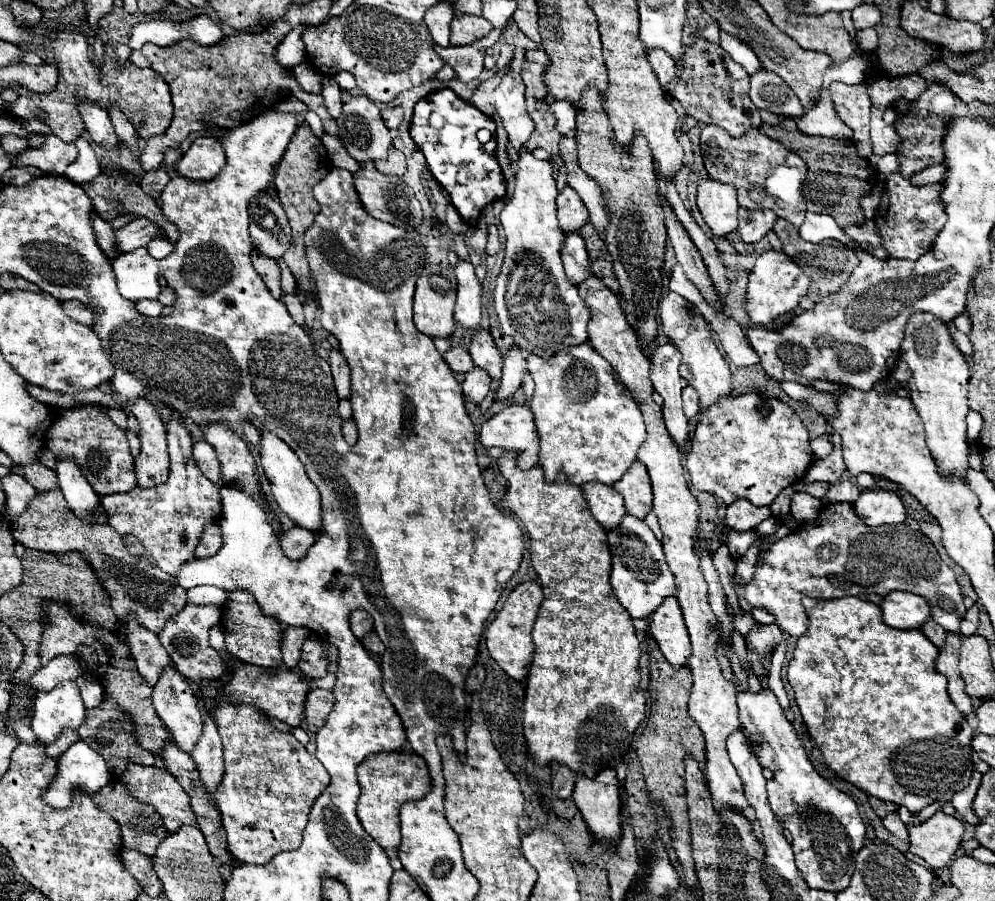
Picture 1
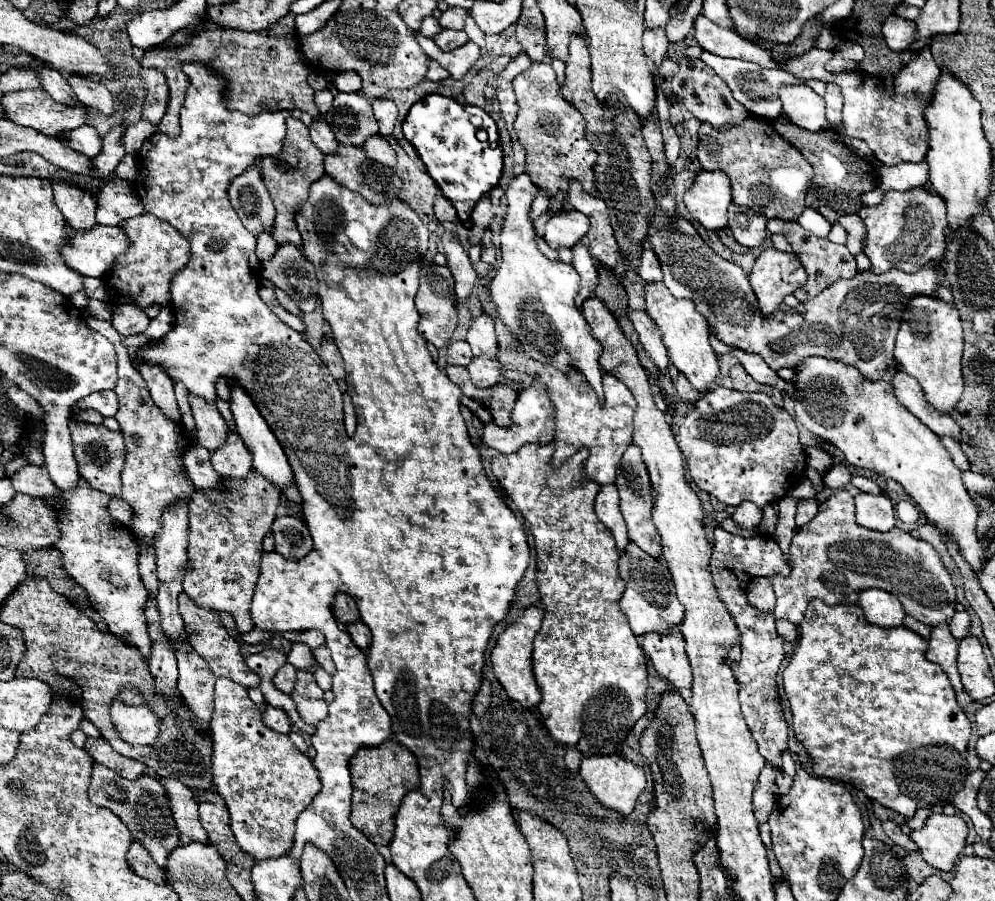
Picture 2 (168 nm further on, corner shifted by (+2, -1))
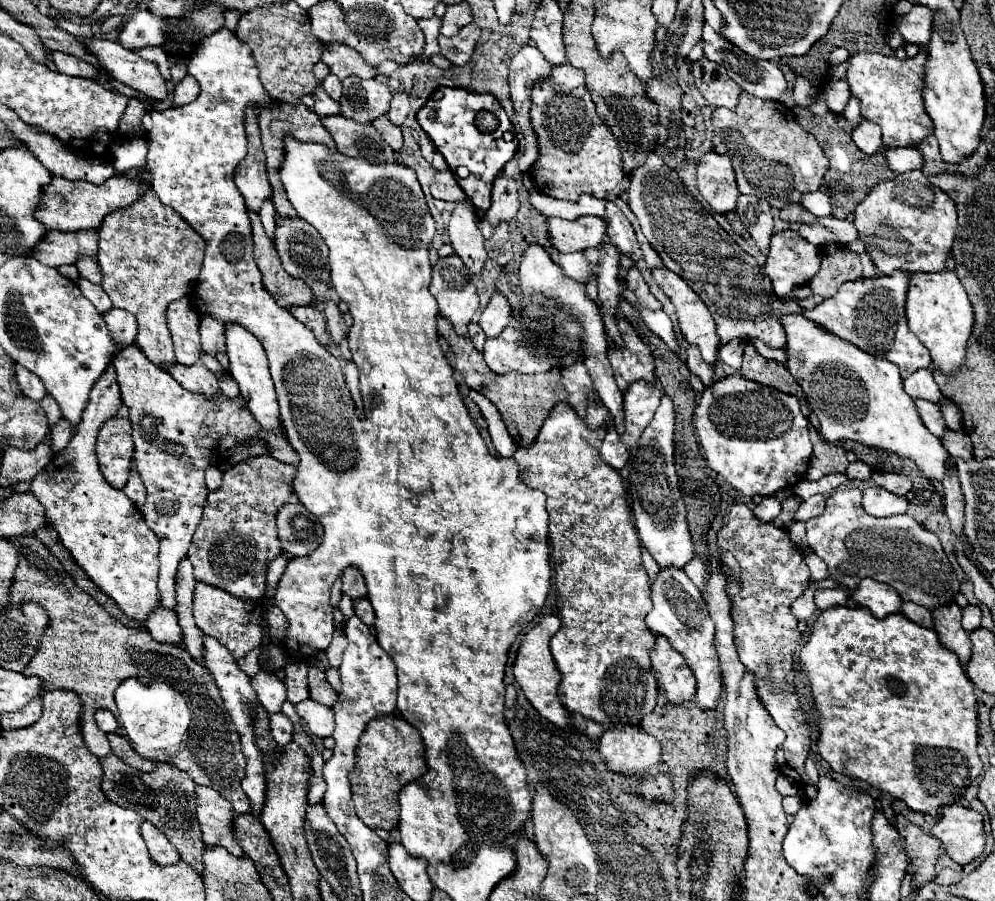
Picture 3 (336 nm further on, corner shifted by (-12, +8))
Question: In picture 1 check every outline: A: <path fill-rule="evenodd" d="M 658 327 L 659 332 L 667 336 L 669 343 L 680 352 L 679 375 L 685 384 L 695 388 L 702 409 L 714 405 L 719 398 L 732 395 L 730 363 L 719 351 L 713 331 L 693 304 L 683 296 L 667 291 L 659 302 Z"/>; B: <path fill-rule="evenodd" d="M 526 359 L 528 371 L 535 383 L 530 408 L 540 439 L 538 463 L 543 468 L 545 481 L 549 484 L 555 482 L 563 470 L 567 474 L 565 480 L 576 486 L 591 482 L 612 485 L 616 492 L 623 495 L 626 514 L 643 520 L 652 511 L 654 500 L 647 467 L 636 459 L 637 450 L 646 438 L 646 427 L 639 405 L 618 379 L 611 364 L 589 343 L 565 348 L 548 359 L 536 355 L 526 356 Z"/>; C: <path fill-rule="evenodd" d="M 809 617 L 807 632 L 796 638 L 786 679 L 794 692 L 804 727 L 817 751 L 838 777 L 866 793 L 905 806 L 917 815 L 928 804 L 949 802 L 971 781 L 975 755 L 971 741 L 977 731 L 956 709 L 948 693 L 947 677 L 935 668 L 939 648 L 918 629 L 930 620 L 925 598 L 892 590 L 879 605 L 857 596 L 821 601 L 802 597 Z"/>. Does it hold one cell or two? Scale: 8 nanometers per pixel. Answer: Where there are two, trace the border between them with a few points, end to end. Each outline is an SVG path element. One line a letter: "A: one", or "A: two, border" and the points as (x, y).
A: one
B: two, border (636, 459), (620, 478), (611, 484)
C: two, border (878, 605), (882, 621), (886, 625), (900, 629), (917, 629)

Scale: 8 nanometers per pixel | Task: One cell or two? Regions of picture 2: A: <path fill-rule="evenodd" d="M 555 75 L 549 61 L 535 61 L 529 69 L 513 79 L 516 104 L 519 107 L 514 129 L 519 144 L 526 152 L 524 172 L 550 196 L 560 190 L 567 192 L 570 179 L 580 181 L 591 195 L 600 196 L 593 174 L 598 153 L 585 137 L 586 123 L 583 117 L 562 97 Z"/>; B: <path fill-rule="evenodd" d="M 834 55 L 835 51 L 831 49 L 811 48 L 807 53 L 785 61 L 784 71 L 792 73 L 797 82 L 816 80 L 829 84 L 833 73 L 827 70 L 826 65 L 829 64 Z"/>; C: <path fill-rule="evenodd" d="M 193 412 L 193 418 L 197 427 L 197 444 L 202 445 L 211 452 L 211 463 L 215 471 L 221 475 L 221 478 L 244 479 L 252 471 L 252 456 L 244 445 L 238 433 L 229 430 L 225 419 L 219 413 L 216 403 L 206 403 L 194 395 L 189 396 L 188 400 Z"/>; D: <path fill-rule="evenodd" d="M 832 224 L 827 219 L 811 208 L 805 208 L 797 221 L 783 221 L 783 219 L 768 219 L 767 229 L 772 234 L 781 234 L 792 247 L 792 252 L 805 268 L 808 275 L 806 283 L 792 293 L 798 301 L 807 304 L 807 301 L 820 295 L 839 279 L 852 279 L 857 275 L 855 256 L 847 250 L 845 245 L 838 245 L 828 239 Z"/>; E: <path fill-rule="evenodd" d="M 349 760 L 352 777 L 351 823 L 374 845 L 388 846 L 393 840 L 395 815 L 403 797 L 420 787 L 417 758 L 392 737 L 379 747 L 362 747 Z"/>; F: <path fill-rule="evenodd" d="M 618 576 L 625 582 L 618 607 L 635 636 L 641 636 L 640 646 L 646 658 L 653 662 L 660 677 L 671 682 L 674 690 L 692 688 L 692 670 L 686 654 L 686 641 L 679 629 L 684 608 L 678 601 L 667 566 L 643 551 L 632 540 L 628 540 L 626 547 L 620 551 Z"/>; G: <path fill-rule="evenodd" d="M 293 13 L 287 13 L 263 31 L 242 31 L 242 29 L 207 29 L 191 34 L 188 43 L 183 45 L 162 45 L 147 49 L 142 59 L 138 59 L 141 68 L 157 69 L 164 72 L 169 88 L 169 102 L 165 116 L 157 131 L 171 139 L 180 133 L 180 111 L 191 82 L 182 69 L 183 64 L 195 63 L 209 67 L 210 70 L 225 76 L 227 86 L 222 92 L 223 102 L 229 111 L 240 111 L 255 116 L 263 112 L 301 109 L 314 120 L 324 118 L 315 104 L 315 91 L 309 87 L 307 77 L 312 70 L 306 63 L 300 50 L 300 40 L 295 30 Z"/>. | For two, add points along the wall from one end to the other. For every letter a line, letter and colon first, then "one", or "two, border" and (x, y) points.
A: one
B: one
C: two, border (230, 431), (226, 436), (226, 441), (211, 452)
D: two, border (796, 222), (810, 233), (827, 238)
E: one
F: two, border (678, 626), (673, 625), (663, 633), (650, 631), (639, 635)
G: one

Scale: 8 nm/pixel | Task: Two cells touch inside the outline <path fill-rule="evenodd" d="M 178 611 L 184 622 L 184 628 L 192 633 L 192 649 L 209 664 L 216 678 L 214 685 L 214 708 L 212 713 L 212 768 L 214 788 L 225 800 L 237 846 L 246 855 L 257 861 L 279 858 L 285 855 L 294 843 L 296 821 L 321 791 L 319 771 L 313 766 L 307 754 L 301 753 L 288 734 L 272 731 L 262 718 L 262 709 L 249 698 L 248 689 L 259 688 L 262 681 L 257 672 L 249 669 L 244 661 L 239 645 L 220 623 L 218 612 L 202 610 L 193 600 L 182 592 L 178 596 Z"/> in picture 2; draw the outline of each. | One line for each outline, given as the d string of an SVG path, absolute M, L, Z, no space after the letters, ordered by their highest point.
M185 592L178 596L178 611L183 619L184 628L192 633L190 636L192 649L209 664L215 678L230 679L246 689L259 688L261 677L245 663L237 641L220 623L218 612L200 609Z
M216 678L214 685L214 708L212 713L212 768L214 788L225 800L237 846L246 855L257 861L279 858L285 855L294 843L296 821L321 791L319 771L307 754L301 753L288 734L272 731L262 718L262 709L255 705L247 694L248 689L230 679Z

